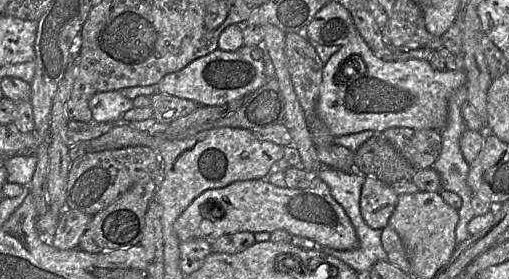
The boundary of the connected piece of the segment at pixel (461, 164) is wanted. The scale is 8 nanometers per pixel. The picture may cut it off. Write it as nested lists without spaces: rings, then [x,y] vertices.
[[[463,85],[458,87],[451,94],[448,100],[447,125],[441,131],[441,151],[431,167],[435,171],[437,171],[441,177],[441,188],[456,193],[462,199],[462,206],[458,210],[459,220],[455,230],[457,245],[470,236],[467,230],[467,225],[470,220],[475,216],[471,206],[471,198],[473,192],[467,184],[467,176],[470,164],[465,160],[460,148],[460,137],[466,130],[466,126],[461,115],[461,108],[466,102],[467,86]]]

